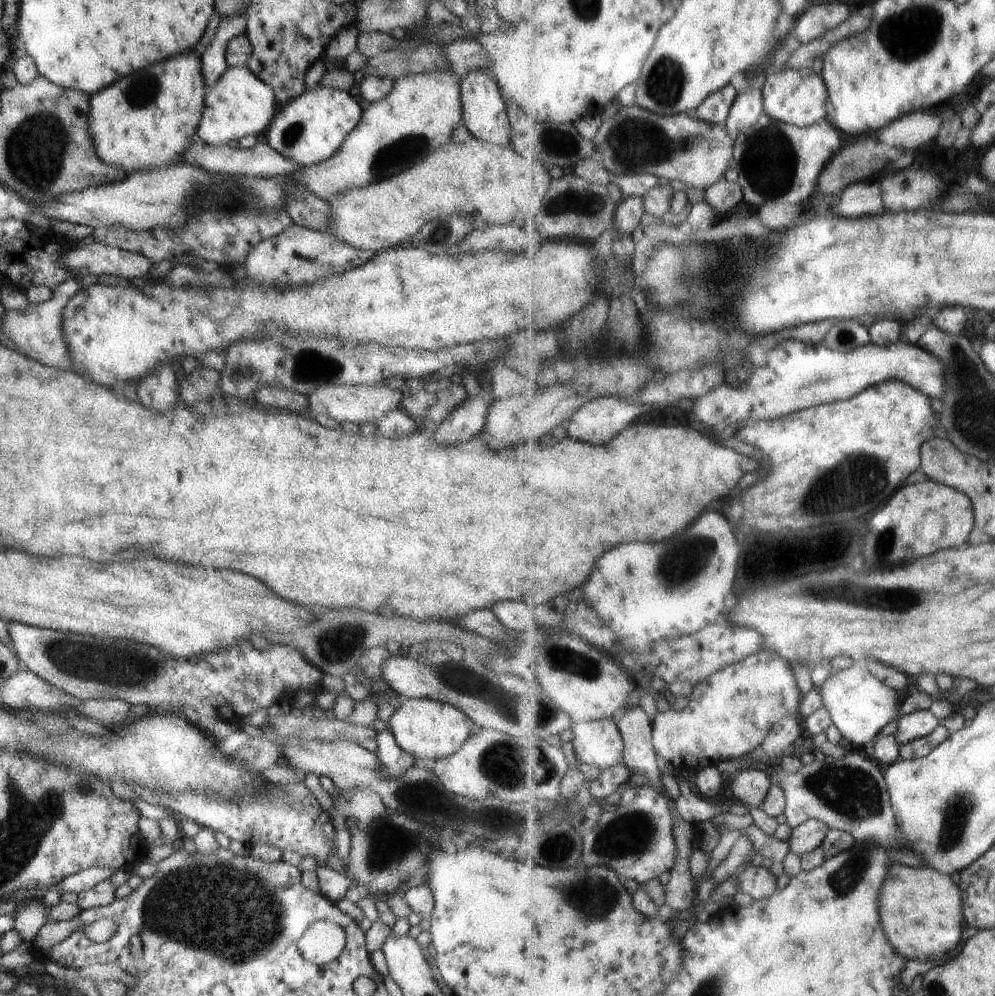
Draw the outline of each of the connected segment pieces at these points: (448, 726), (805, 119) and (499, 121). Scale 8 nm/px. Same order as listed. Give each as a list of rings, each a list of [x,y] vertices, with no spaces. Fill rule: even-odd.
[[[400,698],[400,708],[392,714],[389,731],[392,733],[398,748],[416,759],[441,759],[454,754],[473,733],[474,722],[454,706],[442,704],[435,700]]]
[[[774,67],[770,69],[768,82],[763,88],[766,114],[772,118],[794,126],[809,127],[820,124],[829,114],[826,106],[831,100],[831,92],[824,77],[818,76],[812,68],[800,70]]]
[[[480,67],[480,70],[474,70],[468,76],[461,78],[459,85],[460,108],[462,108],[461,123],[466,127],[466,130],[478,140],[489,142],[493,145],[510,147],[514,130],[510,126],[502,94],[496,88],[494,80],[488,76],[488,72],[484,72],[484,67]]]

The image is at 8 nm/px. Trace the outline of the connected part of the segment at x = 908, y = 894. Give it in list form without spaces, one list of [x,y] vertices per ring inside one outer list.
[[[898,864],[892,868],[880,894],[880,916],[886,936],[902,956],[910,960],[942,963],[942,958],[951,950],[961,945],[964,948],[968,940],[965,935],[968,923],[964,916],[964,892],[962,883],[956,883],[951,875],[932,867],[913,868]]]

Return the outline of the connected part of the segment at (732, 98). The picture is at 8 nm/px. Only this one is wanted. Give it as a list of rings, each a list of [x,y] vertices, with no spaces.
[[[734,83],[729,84],[724,90],[720,90],[720,92],[707,98],[706,102],[696,111],[696,116],[700,120],[710,122],[710,124],[724,124],[726,126],[732,107],[738,100],[738,95],[739,90],[736,85]]]

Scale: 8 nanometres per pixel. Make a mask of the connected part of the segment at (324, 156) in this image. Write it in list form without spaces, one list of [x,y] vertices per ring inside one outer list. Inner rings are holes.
[[[330,87],[305,90],[278,109],[268,128],[266,144],[301,167],[312,166],[328,160],[340,150],[349,132],[360,122],[362,112],[353,92]]]

